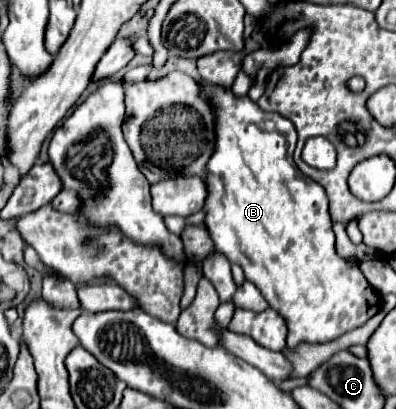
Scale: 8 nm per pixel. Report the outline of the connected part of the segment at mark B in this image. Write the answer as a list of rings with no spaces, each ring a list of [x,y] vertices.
[[[202,85],[204,87],[204,95],[212,101],[214,109],[216,109],[216,149],[214,149],[214,155],[210,157],[208,161],[208,173],[206,173],[206,185],[208,185],[208,201],[206,201],[206,227],[212,235],[212,241],[216,245],[216,249],[220,253],[224,253],[230,263],[238,263],[242,269],[244,269],[244,275],[246,279],[250,279],[260,291],[262,295],[266,297],[268,305],[272,309],[276,309],[278,313],[282,313],[282,317],[286,319],[286,325],[288,325],[288,347],[294,349],[298,347],[300,343],[326,343],[326,341],[334,341],[336,337],[352,331],[352,329],[358,329],[362,327],[370,317],[374,317],[380,309],[380,297],[376,293],[376,289],[368,283],[368,279],[362,275],[358,263],[350,263],[348,259],[340,257],[336,253],[336,239],[334,239],[334,231],[332,231],[332,223],[330,223],[330,215],[328,215],[328,197],[324,193],[324,189],[314,183],[312,179],[306,179],[294,159],[292,159],[292,153],[294,153],[294,147],[296,147],[296,131],[294,131],[294,125],[288,121],[288,127],[278,127],[278,115],[270,115],[270,113],[264,113],[260,111],[260,107],[250,101],[250,97],[240,97],[236,99],[232,95],[232,91],[228,89],[222,89],[222,87],[216,87],[216,85]]]

